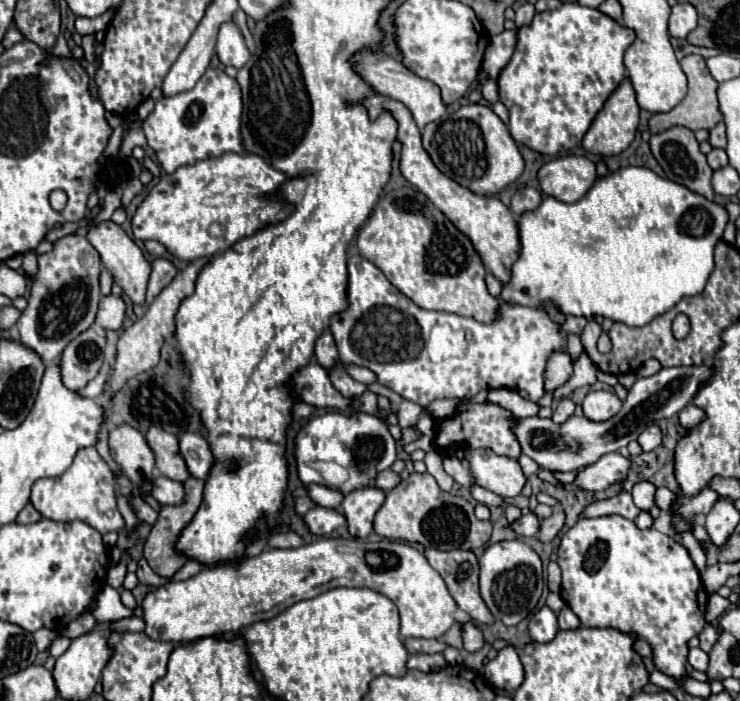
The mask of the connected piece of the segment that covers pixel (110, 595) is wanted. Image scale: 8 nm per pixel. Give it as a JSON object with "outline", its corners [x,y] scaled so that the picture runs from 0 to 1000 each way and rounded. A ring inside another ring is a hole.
{"outline":[[[142,836],[134,847],[131,847],[131,867],[126,873],[126,879],[134,887],[153,887],[153,884],[166,884],[166,882],[177,882],[180,870],[169,867],[164,862],[161,853],[161,842],[155,842],[153,836]]]}

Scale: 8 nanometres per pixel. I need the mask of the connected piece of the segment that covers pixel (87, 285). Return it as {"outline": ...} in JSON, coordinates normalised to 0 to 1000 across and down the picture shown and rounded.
{"outline":[[[88,337],[74,345],[69,359],[53,365],[53,388],[45,397],[42,425],[23,468],[28,491],[50,502],[61,519],[77,514],[85,496],[128,459],[131,431],[136,425],[134,385],[136,368],[112,337]]]}

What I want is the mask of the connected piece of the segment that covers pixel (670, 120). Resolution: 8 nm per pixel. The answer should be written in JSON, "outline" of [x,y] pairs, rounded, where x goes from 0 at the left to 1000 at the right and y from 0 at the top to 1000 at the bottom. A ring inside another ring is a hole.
{"outline":[[[926,80],[920,86],[920,97],[931,114],[931,131],[928,137],[923,140],[920,148],[915,148],[907,160],[896,160],[896,163],[882,163],[882,168],[877,171],[877,183],[880,188],[893,188],[893,185],[901,185],[901,183],[909,183],[909,180],[923,180],[923,183],[931,183],[931,185],[945,185],[945,183],[953,183],[953,185],[961,185],[966,177],[974,174],[974,163],[972,163],[972,151],[969,151],[969,117],[961,111],[955,94],[953,94],[953,83],[947,80]]]}

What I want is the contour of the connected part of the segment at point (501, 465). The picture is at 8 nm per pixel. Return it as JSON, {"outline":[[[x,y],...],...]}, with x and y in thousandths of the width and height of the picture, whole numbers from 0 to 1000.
{"outline":[[[639,642],[631,650],[631,662],[645,690],[674,705],[677,710],[701,708],[712,690],[712,682],[699,656],[664,648],[664,642]]]}

